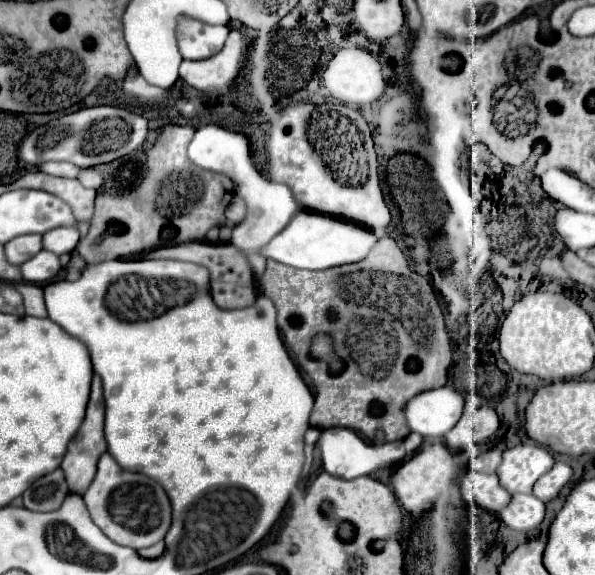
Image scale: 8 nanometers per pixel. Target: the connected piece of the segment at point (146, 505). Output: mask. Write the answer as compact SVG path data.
M110 453L100 457L98 473L82 499L102 533L118 545L132 549L152 547L162 541L170 529L170 501L164 489L142 473L124 471Z

